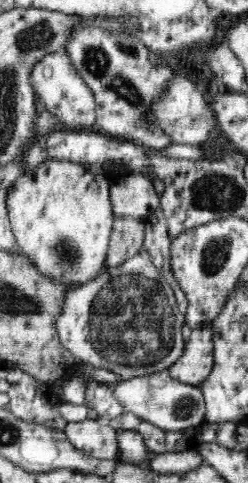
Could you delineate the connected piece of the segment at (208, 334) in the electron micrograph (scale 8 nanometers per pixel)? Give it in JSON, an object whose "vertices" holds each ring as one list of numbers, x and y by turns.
{"vertices":[[209,325,197,326,186,339,187,346,181,358,168,372,173,380,199,386,208,379,214,368,215,328]]}

